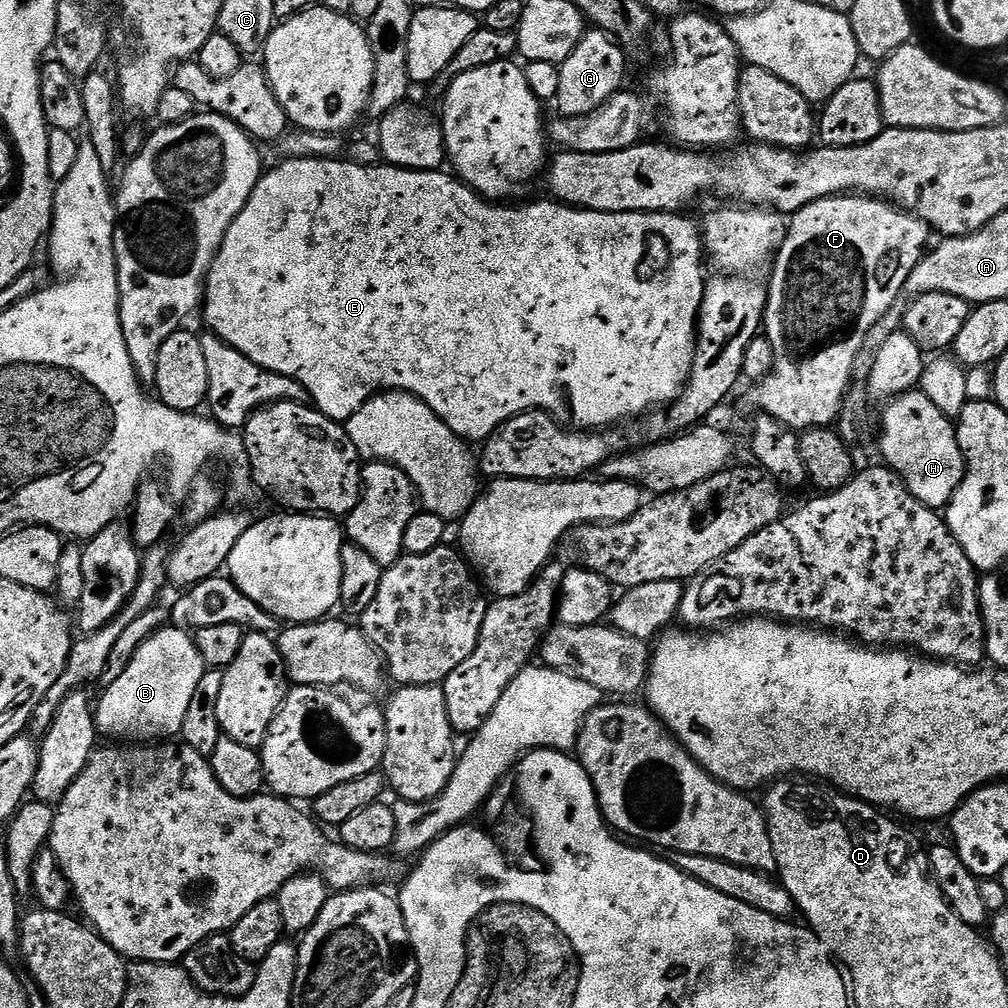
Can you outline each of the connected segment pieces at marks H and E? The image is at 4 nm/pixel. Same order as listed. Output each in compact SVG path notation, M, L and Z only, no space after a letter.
M921 390L901 392L899 396L889 399L887 403L883 405L883 408L884 417L882 417L880 420L880 452L882 455L884 455L883 463L887 465L887 467L891 468L893 472L898 473L902 479L904 479L904 484L910 490L910 494L914 494L914 498L921 500L926 507L937 510L947 509L948 504L952 501L952 496L958 490L958 486L964 481L964 455L958 446L955 423L953 423L953 421L949 419L946 414L940 411L938 406L934 406L934 403L930 400L930 398L928 398L925 392Z
M298 158L297 160L279 161L277 168L272 168L261 175L260 181L254 186L246 206L234 218L234 222L226 230L224 240L220 248L216 251L216 257L212 259L210 269L210 296L212 292L212 328L211 331L220 339L225 340L234 350L238 350L250 362L262 366L268 372L277 372L286 378L296 380L308 392L311 403L316 411L326 418L337 422L346 422L357 412L364 403L372 399L373 396L382 392L408 392L411 396L418 397L423 404L430 406L450 430L465 442L483 442L492 435L496 429L501 428L507 420L514 418L523 412L539 410L549 414L556 414L559 408L564 408L568 404L568 412L572 415L572 420L577 429L580 430L608 430L613 426L620 426L623 420L635 421L653 410L663 409L680 396L684 384L688 380L688 375L694 362L694 350L696 349L696 329L700 318L700 307L704 297L704 286L706 275L706 253L701 229L692 220L687 220L687 215L674 212L605 212L602 218L598 218L597 213L589 212L583 208L574 208L567 204L553 202L545 198L541 204L524 204L521 208L508 208L504 216L508 220L480 220L480 204L482 200L477 193L467 187L463 180L447 171L420 171L418 169L406 169L392 167L387 162L380 166L358 166L352 164L346 158Z

